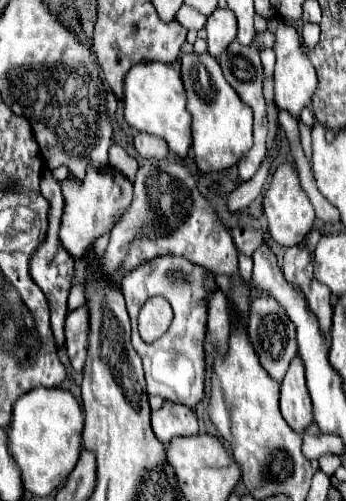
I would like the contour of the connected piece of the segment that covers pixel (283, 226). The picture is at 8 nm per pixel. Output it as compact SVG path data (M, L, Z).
M288 163L278 165L276 171L270 175L268 189L266 189L264 197L262 197L262 209L264 209L264 215L268 219L268 229L270 229L272 239L282 247L292 247L292 245L302 243L304 237L314 227L314 219L316 219L314 209L312 209L306 193L300 187L296 169L292 165L288 165Z

